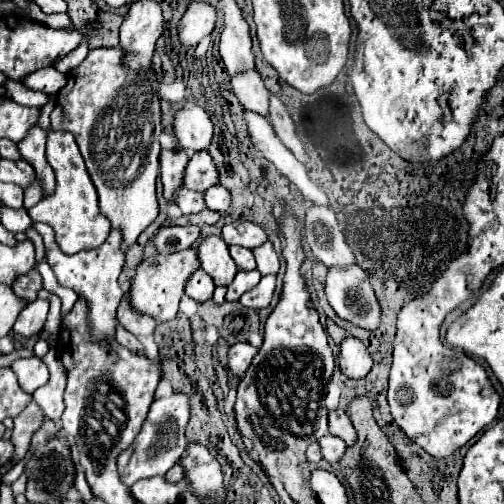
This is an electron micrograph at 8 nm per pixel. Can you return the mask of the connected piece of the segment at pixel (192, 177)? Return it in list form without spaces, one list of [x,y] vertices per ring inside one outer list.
[[[198,151],[186,167],[184,185],[188,189],[204,193],[206,189],[210,189],[212,185],[218,185],[218,183],[220,183],[220,173],[218,173],[216,163],[212,161],[212,157],[206,151]]]

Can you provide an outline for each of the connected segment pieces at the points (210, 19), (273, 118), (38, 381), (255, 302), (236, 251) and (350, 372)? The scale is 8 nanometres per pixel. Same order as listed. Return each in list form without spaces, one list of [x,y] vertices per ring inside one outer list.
[[[192,1],[178,23],[178,35],[184,45],[198,45],[202,37],[214,31],[216,9],[204,1]]]
[[[270,95],[270,123],[276,131],[276,135],[282,139],[282,143],[294,153],[294,157],[300,159],[302,163],[308,163],[310,153],[308,153],[304,141],[298,137],[290,113],[286,111],[286,107],[282,105],[282,101],[276,95]]]
[[[40,357],[16,359],[12,361],[10,367],[14,369],[18,383],[26,393],[34,393],[38,387],[46,385],[50,379],[48,367]]]
[[[266,275],[260,279],[260,283],[252,291],[248,291],[240,297],[240,303],[248,309],[256,309],[256,311],[264,309],[272,301],[274,287],[276,287],[276,275]]]
[[[232,245],[232,247],[230,247],[230,255],[232,255],[232,259],[236,261],[236,265],[238,265],[240,269],[246,269],[246,271],[256,269],[254,253],[252,253],[250,249],[244,249],[244,247],[236,247],[236,245]]]
[[[348,337],[340,345],[340,357],[338,359],[340,359],[340,371],[348,379],[364,379],[374,365],[364,343],[354,339],[354,337]]]

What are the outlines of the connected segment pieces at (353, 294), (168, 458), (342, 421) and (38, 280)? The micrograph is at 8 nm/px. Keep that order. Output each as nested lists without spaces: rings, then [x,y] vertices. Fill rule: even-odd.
[[[358,265],[350,269],[330,269],[326,279],[328,303],[340,319],[362,329],[376,331],[380,325],[380,305],[370,287],[368,275]]]
[[[172,393],[152,403],[142,423],[142,429],[136,435],[136,441],[118,457],[118,471],[120,471],[122,481],[128,487],[132,487],[136,481],[146,479],[146,477],[164,475],[180,459],[182,451],[188,445],[186,435],[184,435],[188,419],[190,419],[190,397],[186,393]]]
[[[342,409],[330,413],[328,423],[330,423],[330,433],[336,435],[336,437],[340,437],[340,439],[344,439],[348,447],[352,447],[358,441],[356,431],[352,427],[352,421],[350,421],[350,417]]]
[[[30,269],[26,275],[16,277],[16,281],[12,283],[14,295],[26,301],[36,301],[40,289],[42,289],[42,277],[36,269]]]

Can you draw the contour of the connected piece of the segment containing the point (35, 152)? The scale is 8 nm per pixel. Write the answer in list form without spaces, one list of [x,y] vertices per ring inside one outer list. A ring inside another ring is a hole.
[[[38,125],[30,129],[30,133],[26,135],[24,141],[18,143],[18,149],[24,157],[24,161],[28,161],[36,175],[42,179],[44,183],[44,193],[50,195],[54,191],[54,171],[52,167],[48,165],[46,157],[44,157],[44,143],[46,143],[46,131],[42,131]]]

